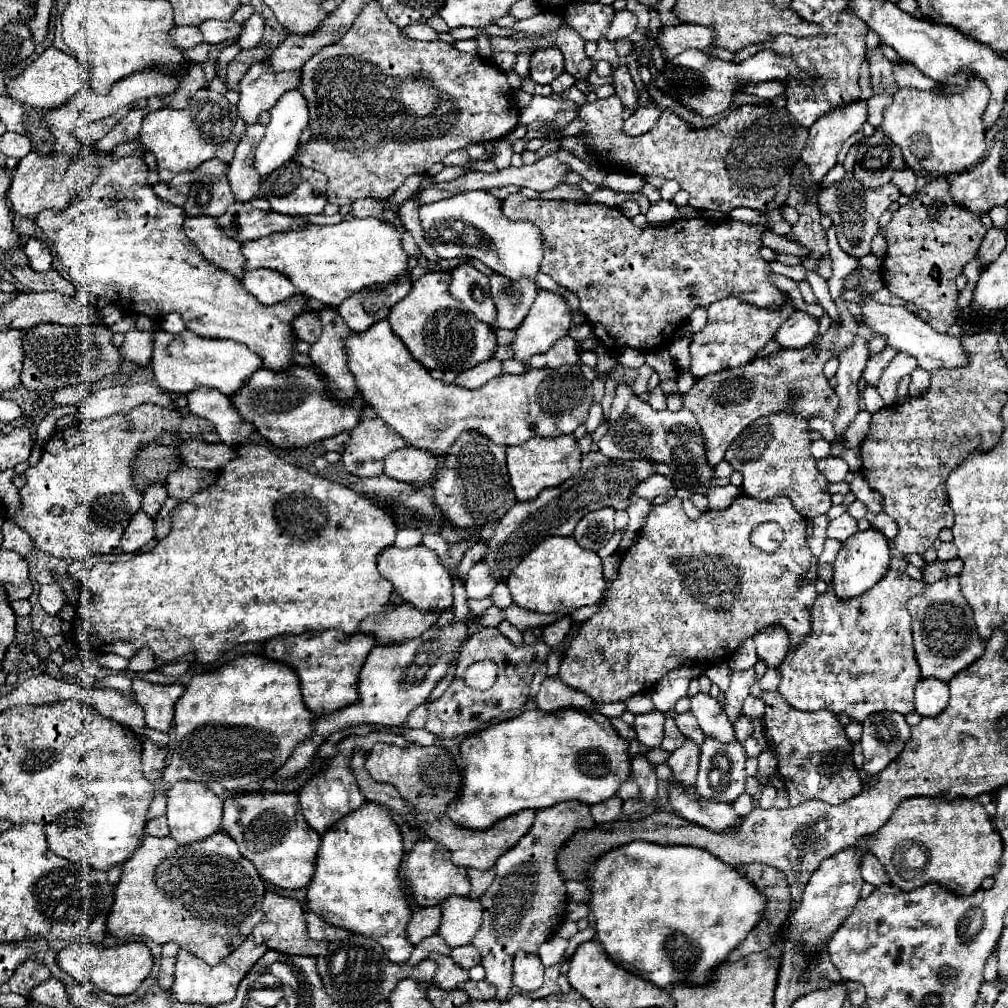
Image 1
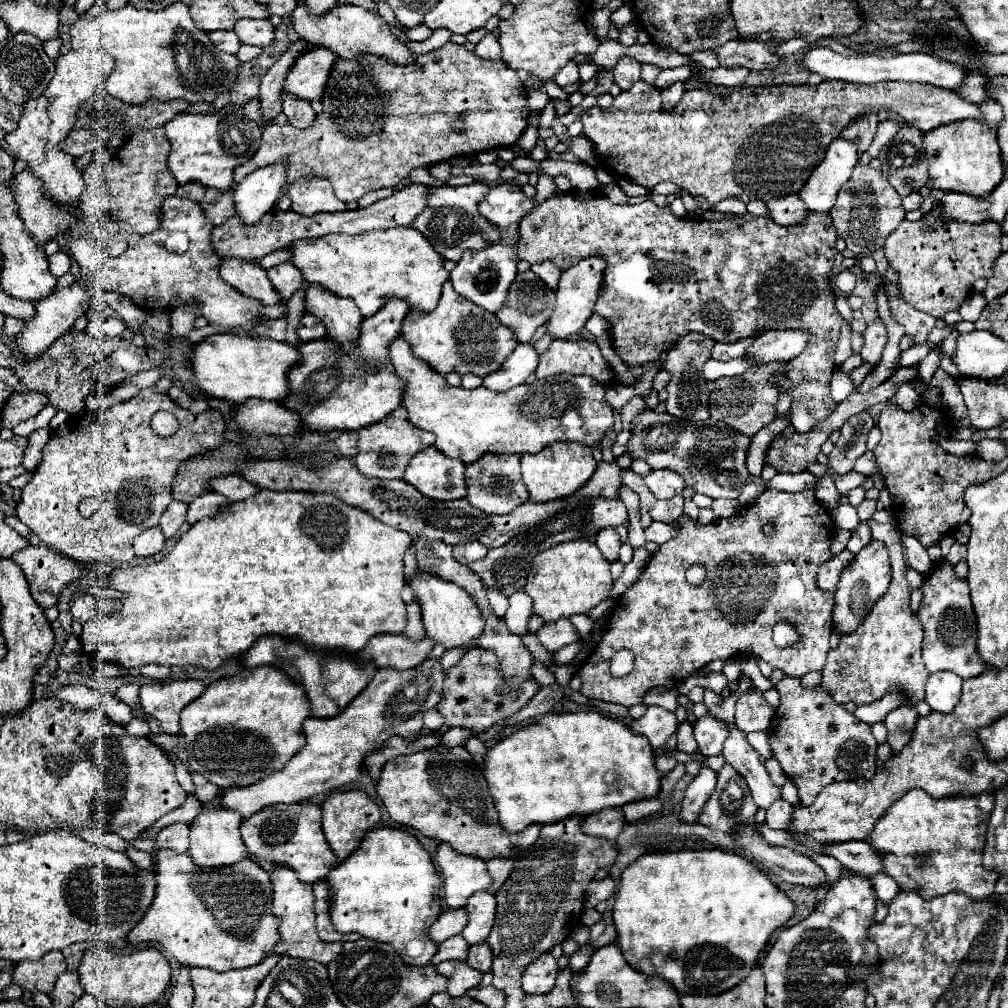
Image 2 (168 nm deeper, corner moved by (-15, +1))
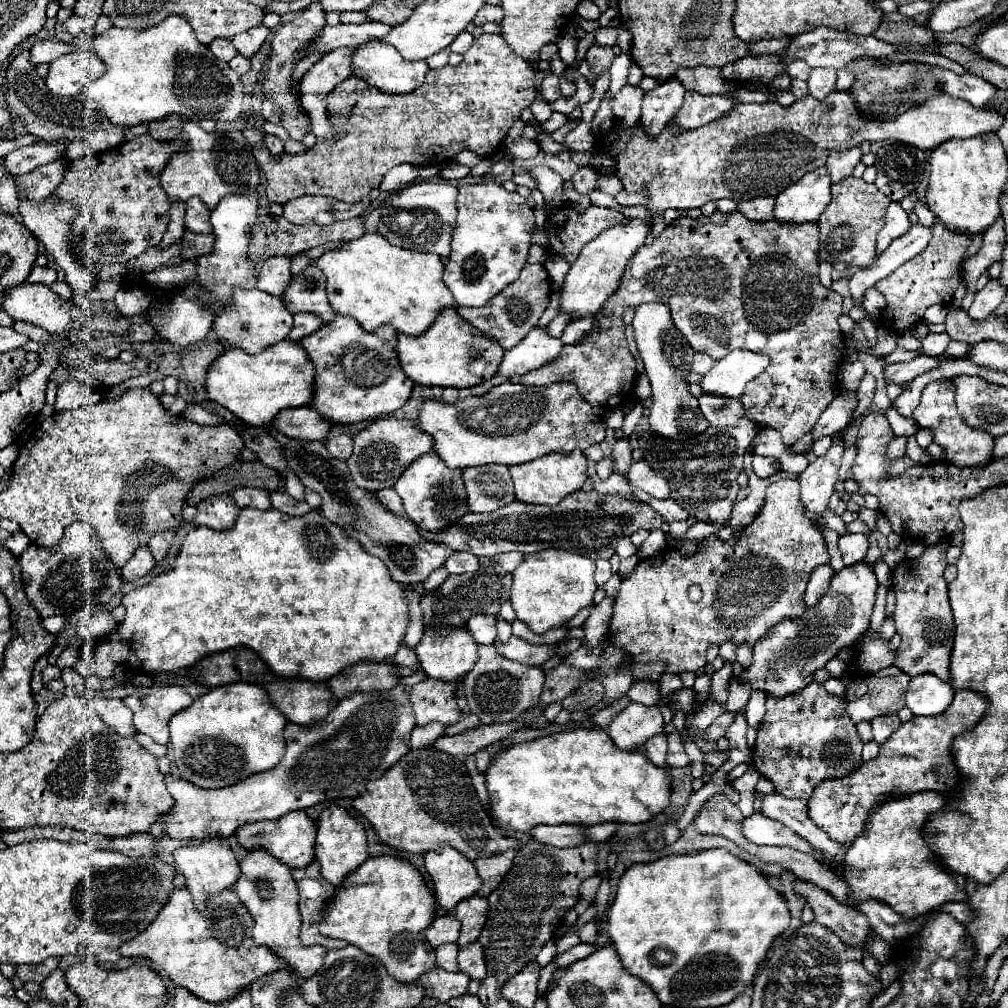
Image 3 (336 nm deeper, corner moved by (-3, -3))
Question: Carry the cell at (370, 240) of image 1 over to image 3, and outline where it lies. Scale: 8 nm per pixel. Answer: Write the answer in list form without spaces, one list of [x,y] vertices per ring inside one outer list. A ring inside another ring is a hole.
[[[366,233],[340,249],[328,251],[314,265],[320,265],[326,275],[332,309],[338,315],[354,317],[366,333],[374,333],[380,325],[392,325],[398,333],[418,337],[430,329],[440,311],[458,307],[442,281],[444,263],[438,255],[400,249],[378,233]]]

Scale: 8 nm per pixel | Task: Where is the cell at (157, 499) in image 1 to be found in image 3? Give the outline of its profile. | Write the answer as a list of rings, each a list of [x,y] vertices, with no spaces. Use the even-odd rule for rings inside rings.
[[[172,531],[158,533],[158,535],[154,535],[154,537],[150,539],[148,549],[152,551],[156,563],[160,563],[160,561],[168,555],[168,549],[170,549],[170,545],[172,545],[172,539],[174,539],[174,533],[172,533]]]

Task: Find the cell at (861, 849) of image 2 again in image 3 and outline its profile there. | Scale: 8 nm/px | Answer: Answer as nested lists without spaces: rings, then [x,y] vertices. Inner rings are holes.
[[[754,813],[742,821],[742,835],[756,845],[788,845],[808,855],[816,855],[786,825],[780,825],[778,821],[772,821],[770,817],[760,813]]]

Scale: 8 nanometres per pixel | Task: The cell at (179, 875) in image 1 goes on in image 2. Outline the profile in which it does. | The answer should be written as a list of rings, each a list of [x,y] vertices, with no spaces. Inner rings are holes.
[[[160,849],[154,861],[154,901],[150,909],[144,913],[142,921],[128,933],[130,943],[142,941],[158,941],[176,957],[178,963],[190,967],[210,967],[216,971],[244,969],[262,961],[268,953],[272,953],[278,937],[280,919],[272,913],[272,881],[270,873],[254,863],[250,857],[234,865],[200,869],[192,863],[188,853],[174,853],[172,849]]]

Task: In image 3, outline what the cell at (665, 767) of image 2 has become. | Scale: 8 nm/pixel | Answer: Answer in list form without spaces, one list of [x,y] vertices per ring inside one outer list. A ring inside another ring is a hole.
[[[664,733],[650,737],[650,739],[644,743],[644,747],[646,747],[648,759],[650,759],[654,765],[666,767],[666,735],[664,735]]]

